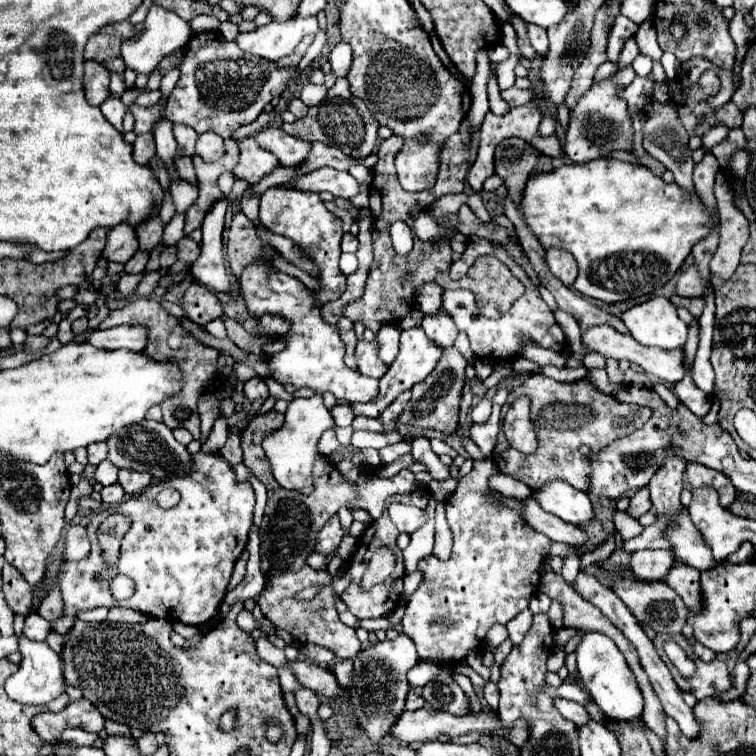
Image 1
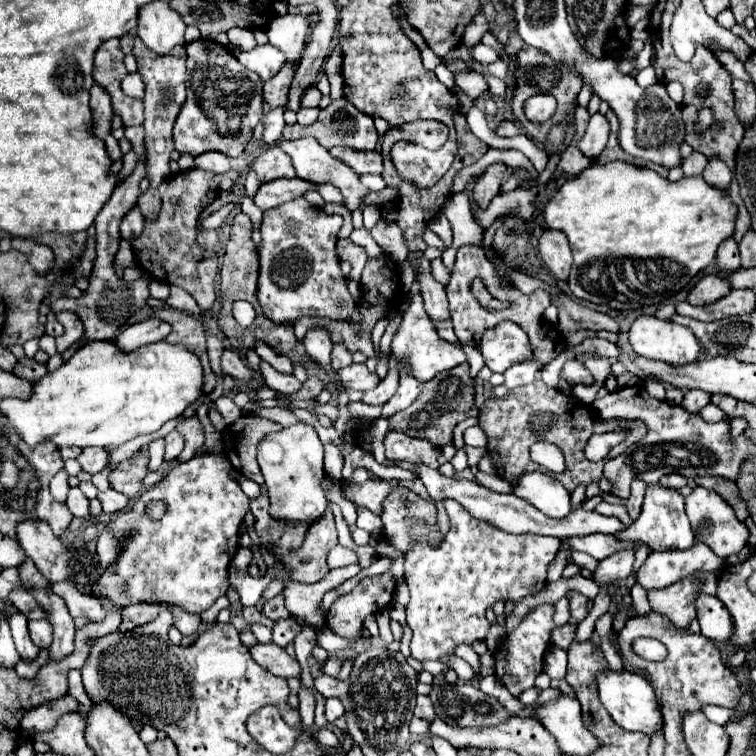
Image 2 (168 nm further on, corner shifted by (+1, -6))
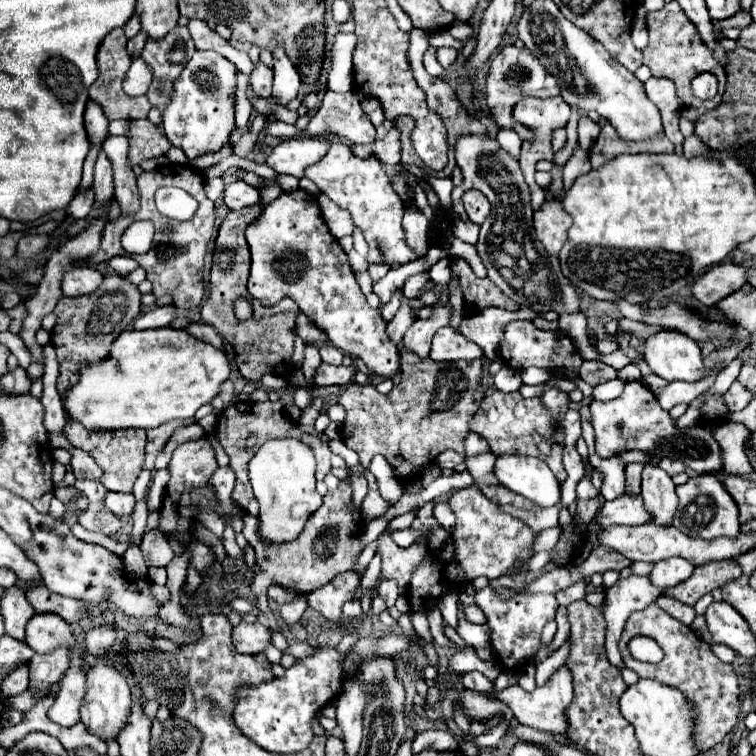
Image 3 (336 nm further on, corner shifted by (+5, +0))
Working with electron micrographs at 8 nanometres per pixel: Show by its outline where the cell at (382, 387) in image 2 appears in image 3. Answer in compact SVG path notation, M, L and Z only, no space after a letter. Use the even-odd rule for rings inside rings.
M402 304L402 306L398 308L396 316L388 322L388 328L386 328L390 340L398 344L398 342L402 340L402 334L406 334L406 330L414 324L414 320L416 320L416 316L412 314L410 304Z

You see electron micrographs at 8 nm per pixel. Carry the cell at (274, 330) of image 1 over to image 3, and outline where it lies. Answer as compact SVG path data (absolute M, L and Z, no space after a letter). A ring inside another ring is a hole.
M294 190L280 194L246 228L252 252L248 292L262 306L274 306L282 298L292 298L298 308L326 332L328 340L344 354L358 356L376 376L394 378L400 372L398 346L386 334L380 310L370 308L362 294L346 252L328 232L316 196Z

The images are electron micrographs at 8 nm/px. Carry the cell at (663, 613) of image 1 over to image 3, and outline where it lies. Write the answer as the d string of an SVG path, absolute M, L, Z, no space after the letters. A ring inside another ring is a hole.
M736 560L710 562L710 564L694 568L694 572L688 580L680 582L674 588L664 590L664 594L684 602L686 606L694 606L704 594L708 594L716 588L722 588L726 582L740 578L740 576L742 576L742 568L738 566Z

